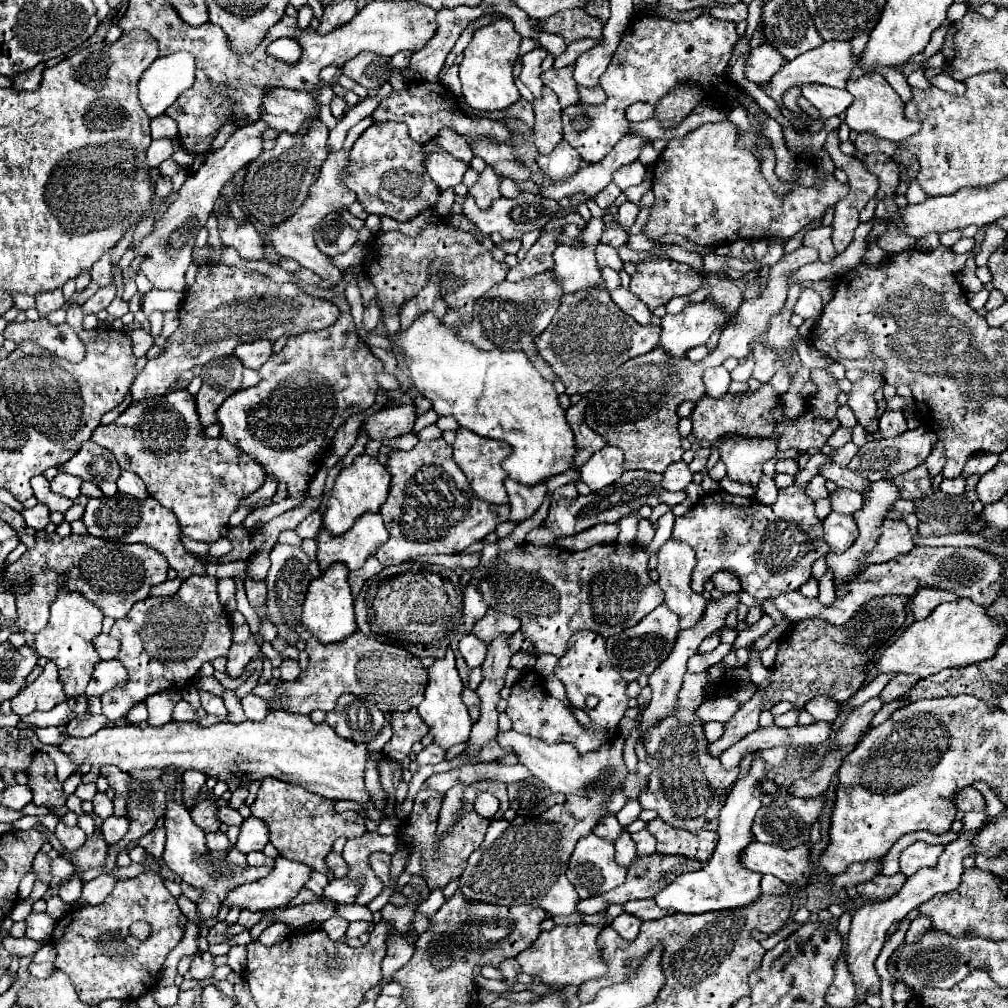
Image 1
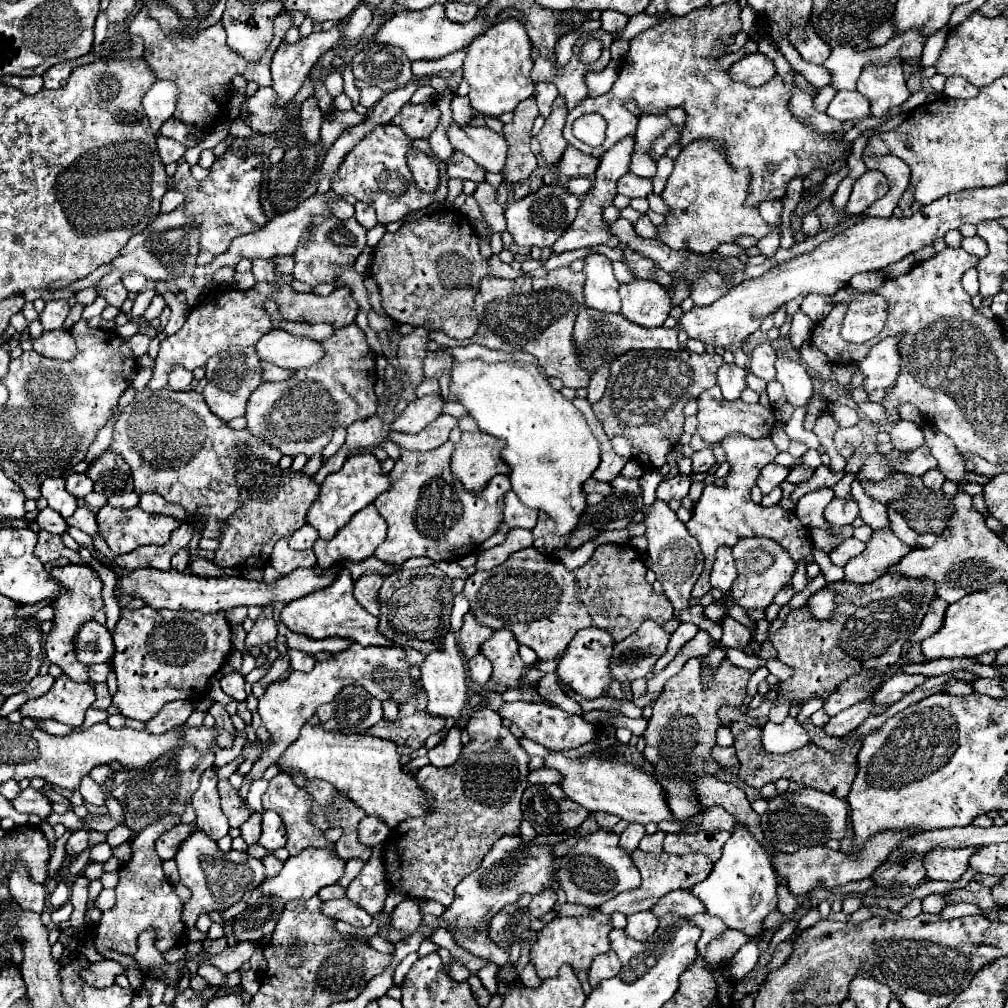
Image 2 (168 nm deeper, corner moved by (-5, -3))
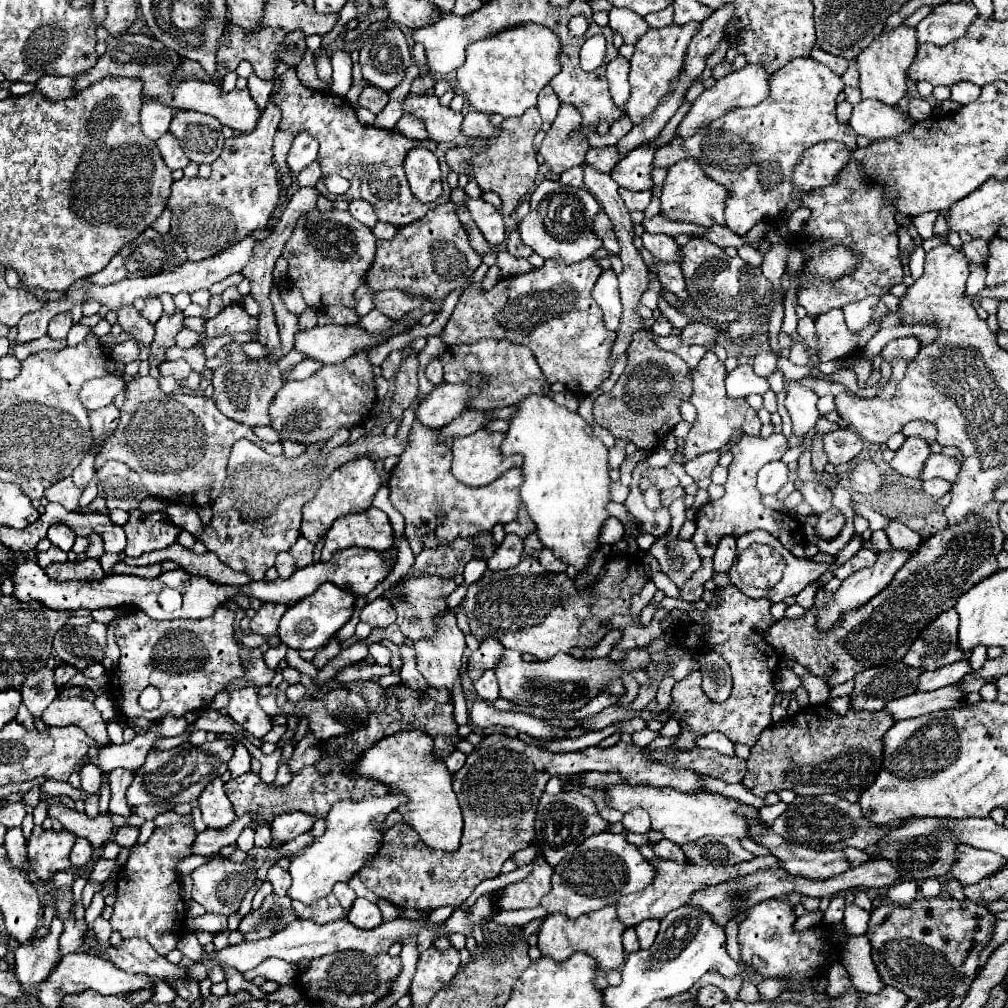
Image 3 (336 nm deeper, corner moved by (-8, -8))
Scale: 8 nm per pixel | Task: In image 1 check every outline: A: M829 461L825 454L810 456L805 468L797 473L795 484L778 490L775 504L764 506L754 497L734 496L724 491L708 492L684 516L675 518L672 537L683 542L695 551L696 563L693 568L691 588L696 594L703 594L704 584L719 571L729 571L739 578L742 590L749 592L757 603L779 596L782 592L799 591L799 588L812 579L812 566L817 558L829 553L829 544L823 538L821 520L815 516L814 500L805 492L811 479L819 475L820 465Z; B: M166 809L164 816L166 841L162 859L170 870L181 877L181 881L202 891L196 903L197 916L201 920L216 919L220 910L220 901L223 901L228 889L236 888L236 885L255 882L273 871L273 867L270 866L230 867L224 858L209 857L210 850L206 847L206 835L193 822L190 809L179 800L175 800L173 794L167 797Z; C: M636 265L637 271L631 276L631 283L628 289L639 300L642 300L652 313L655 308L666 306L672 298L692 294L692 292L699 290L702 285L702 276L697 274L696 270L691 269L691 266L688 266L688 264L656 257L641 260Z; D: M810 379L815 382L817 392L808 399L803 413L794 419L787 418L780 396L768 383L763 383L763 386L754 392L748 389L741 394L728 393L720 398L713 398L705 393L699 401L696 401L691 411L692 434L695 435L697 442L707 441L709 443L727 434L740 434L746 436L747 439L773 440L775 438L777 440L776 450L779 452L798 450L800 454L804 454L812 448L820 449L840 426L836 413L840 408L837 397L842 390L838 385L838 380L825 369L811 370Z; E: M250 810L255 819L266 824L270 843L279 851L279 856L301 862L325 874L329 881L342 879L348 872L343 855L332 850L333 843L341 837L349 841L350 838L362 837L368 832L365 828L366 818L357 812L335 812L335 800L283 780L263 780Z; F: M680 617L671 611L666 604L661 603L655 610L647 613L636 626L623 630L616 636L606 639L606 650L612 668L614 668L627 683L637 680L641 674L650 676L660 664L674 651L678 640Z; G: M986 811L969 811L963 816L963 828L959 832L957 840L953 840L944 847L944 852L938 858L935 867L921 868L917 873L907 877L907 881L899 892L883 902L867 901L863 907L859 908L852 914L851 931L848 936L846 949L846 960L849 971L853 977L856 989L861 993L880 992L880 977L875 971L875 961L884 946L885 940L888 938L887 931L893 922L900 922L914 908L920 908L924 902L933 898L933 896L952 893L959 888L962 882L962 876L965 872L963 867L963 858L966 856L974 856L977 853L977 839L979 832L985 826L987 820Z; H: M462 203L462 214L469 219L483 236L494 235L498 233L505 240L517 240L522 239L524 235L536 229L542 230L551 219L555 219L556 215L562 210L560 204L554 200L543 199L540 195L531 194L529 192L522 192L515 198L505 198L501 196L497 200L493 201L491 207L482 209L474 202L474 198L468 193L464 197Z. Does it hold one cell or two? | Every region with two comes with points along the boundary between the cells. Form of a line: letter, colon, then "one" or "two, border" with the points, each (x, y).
A: one
B: one
C: one
D: one
E: two, border (332, 851), (325, 857), (324, 861), (334, 878)
F: one
G: one
H: one

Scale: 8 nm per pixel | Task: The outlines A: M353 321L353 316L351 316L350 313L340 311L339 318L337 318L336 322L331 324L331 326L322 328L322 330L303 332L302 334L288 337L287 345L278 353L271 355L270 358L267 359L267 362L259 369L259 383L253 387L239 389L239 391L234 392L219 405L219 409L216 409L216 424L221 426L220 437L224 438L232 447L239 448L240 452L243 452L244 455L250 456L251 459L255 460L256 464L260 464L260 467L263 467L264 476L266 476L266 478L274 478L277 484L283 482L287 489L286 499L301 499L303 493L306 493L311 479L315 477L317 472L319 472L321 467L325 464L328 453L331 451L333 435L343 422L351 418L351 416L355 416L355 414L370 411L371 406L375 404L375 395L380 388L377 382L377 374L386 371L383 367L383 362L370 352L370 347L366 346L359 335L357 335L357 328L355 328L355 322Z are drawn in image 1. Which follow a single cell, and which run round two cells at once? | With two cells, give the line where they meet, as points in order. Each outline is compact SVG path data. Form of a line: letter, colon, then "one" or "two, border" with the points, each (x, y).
A: one

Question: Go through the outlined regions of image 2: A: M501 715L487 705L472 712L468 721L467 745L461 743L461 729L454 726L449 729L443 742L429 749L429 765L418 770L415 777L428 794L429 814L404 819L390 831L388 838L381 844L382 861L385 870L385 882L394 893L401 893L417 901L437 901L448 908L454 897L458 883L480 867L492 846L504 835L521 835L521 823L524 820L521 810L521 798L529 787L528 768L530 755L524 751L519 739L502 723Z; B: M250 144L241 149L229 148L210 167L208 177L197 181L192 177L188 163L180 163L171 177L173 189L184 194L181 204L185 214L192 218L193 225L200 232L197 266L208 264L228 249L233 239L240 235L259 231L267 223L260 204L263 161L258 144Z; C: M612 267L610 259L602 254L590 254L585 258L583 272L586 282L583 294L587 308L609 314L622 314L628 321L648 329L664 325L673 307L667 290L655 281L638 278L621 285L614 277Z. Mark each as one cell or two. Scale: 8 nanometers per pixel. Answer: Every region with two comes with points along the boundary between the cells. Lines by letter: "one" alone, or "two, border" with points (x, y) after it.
A: two, border (463, 745), (457, 758), (451, 765), (438, 767), (430, 764)
B: one
C: two, border (620, 284), (618, 286), (618, 296), (621, 313)

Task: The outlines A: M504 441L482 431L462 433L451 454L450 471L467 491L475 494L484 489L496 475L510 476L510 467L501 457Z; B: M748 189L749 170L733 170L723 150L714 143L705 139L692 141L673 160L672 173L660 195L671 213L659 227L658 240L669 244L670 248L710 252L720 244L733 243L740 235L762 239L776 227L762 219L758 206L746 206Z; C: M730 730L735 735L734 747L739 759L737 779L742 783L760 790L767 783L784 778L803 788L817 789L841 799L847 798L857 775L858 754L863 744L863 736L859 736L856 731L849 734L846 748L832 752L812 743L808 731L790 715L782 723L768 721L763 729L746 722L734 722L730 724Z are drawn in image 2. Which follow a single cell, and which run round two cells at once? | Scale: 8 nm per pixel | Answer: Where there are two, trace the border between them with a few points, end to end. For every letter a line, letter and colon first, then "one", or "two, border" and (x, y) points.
A: one
B: one
C: two, border (763, 729), (761, 734), (762, 746), (770, 752), (787, 752), (800, 748), (810, 742)

